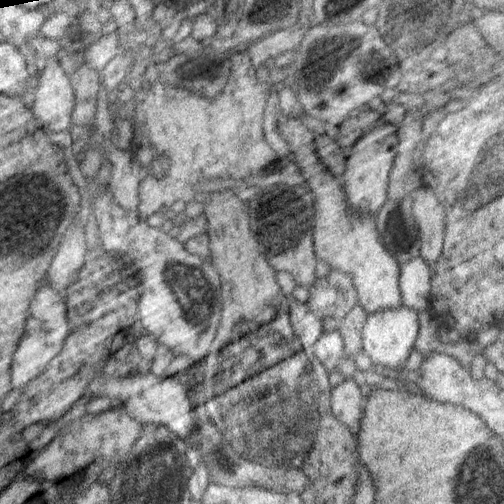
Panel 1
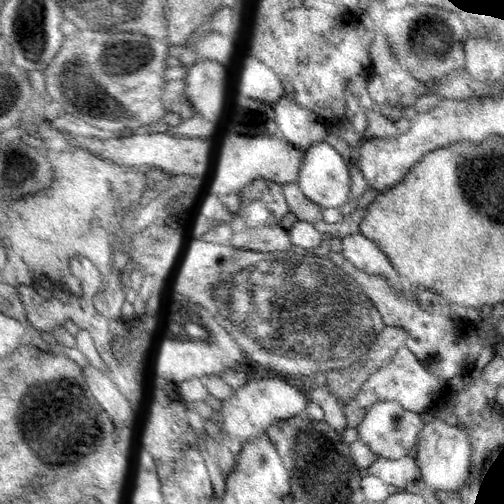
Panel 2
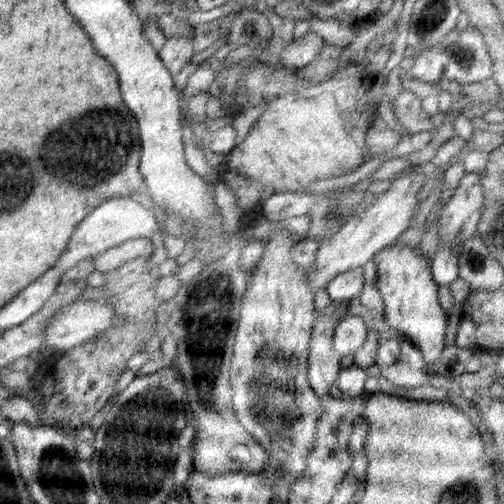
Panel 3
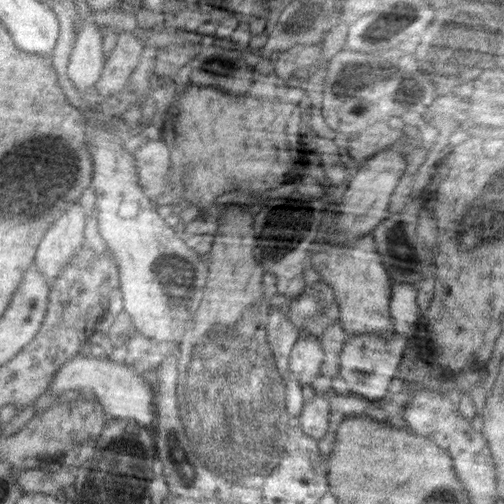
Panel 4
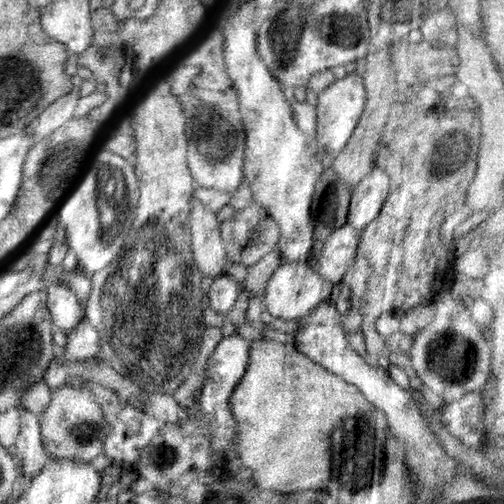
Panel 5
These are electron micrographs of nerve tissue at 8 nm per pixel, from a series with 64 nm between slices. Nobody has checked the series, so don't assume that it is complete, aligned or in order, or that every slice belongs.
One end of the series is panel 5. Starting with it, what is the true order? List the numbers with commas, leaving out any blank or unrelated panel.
5, 2, 1, 4, 3

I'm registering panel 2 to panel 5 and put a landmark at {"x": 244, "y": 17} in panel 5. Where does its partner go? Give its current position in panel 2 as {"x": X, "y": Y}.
{"x": 65, "y": 132}

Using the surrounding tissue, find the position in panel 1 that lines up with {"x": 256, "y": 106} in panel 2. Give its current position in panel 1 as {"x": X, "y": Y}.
{"x": 407, "y": 242}

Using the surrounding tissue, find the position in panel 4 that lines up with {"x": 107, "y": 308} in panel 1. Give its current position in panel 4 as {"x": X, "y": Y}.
{"x": 92, "y": 290}

